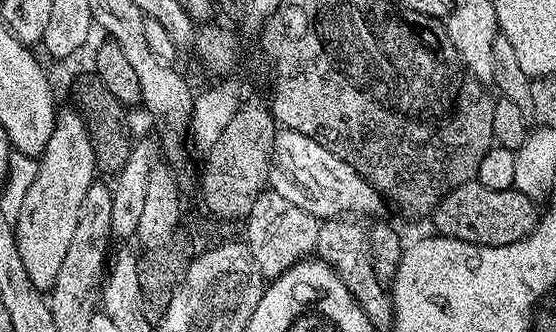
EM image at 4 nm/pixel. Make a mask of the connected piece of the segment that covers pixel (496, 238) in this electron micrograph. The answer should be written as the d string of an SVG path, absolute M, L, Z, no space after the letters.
M477 178L464 186L456 186L432 210L433 231L439 236L452 236L469 244L480 246L508 246L520 242L538 225L540 208L524 194L508 190L488 190Z

